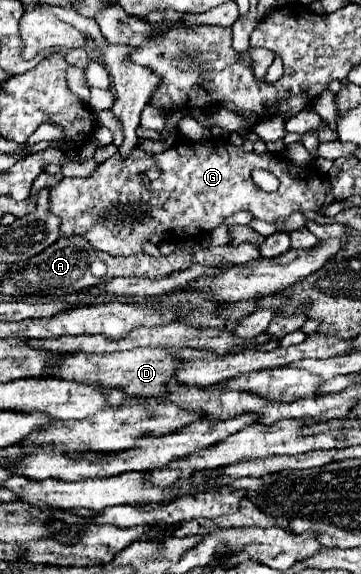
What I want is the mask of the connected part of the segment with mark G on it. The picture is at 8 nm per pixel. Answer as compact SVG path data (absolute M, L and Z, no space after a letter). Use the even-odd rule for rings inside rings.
M205 140L205 142L179 142L171 146L169 150L161 154L147 154L141 148L135 146L135 150L129 154L129 158L119 160L105 160L97 172L89 178L63 178L61 182L47 186L49 190L49 212L59 216L61 220L61 236L71 234L83 234L87 242L101 252L107 252L109 256L131 256L131 254L143 254L145 244L161 244L161 242L175 242L175 238L195 238L201 234L209 234L217 226L223 224L223 220L239 210L247 210L257 220L265 220L275 224L281 218L289 218L293 212L317 212L327 196L329 180L315 164L297 166L287 158L273 156L269 152L257 154L257 152L245 152L241 146L233 146L227 140ZM149 168L159 168L159 178L143 184L141 174L145 174ZM255 168L265 168L273 172L279 178L279 190L277 192L263 192L255 186L251 180L251 172Z

